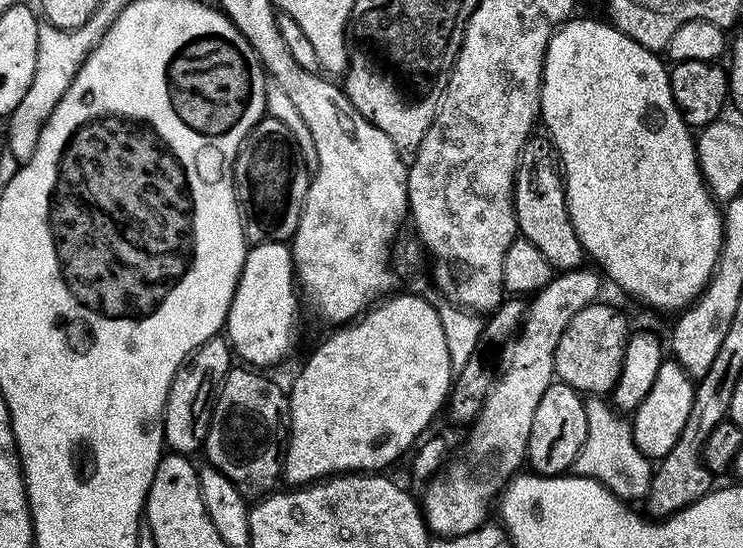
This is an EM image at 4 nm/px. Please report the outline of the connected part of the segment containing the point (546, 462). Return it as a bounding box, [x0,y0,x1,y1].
[527,382,586,476]

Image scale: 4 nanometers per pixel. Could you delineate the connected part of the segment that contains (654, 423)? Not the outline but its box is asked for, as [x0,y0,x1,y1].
[630,358,696,458]

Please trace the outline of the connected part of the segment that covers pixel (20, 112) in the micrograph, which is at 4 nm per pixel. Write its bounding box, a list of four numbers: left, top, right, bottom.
[6,26,97,162]

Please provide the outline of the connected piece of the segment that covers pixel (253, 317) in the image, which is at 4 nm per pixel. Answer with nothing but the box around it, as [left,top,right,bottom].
[226,240,298,370]

